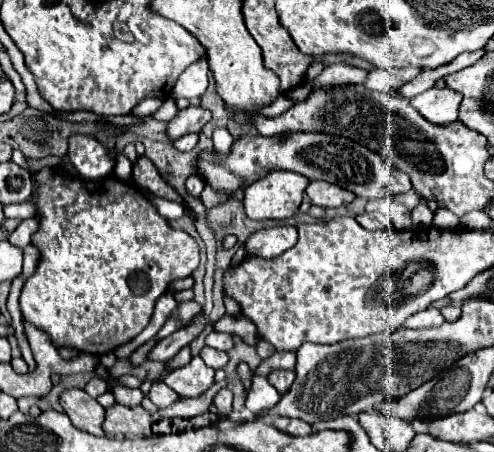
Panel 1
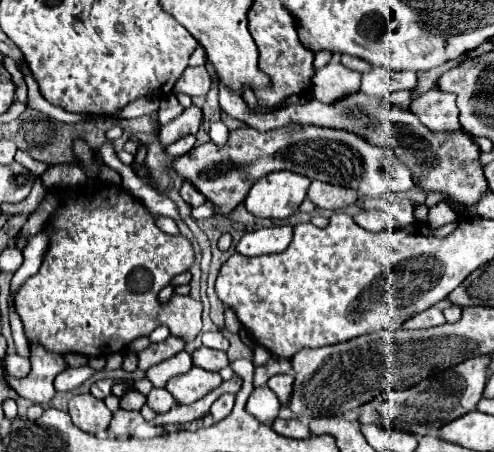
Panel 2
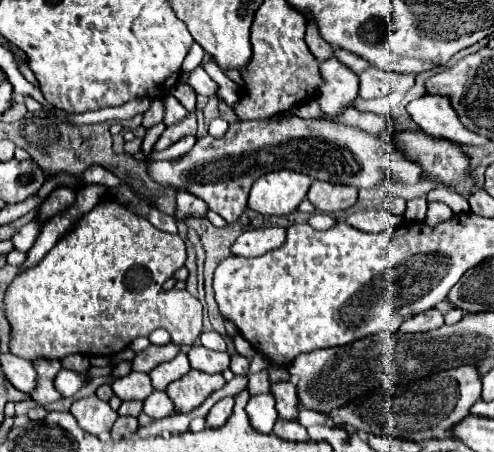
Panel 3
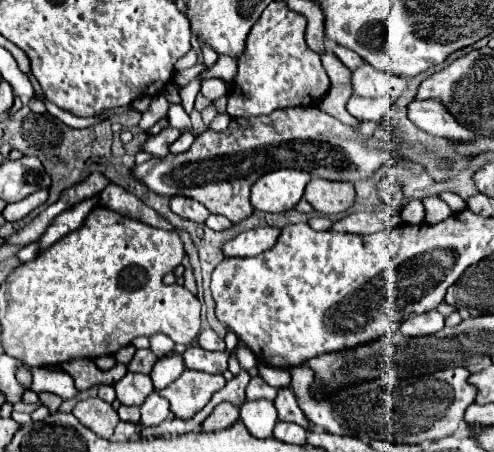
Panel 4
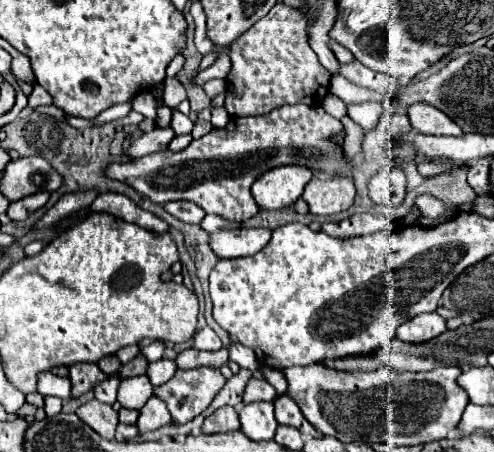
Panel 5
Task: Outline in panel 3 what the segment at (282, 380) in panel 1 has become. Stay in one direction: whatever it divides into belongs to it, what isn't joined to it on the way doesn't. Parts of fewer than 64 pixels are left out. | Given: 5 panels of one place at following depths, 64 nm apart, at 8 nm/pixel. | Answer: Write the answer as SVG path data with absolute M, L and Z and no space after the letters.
M292 382L272 384L272 394L276 398L276 410L284 420L298 420L298 396Z

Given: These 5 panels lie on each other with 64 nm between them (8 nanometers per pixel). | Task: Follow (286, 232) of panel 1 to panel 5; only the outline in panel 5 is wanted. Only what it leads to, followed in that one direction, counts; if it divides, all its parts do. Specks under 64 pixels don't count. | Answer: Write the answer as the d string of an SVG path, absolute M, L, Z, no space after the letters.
M222 228L208 236L208 244L218 258L252 256L268 244L272 232L266 228Z

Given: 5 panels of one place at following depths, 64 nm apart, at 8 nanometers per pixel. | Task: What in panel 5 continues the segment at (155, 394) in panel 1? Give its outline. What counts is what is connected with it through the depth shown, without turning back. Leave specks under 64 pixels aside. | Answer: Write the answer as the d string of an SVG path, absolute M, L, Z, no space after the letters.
M152 396L146 402L146 406L140 410L140 418L138 418L136 426L140 428L140 434L144 434L150 430L158 430L162 426L168 426L170 422L172 422L172 416L170 416L166 404L160 398Z

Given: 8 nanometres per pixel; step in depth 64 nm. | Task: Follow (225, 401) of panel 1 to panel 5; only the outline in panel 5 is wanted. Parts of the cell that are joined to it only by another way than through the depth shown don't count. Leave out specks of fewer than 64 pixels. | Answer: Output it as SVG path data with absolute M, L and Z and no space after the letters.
M224 406L204 420L202 432L204 434L220 434L220 432L234 432L238 428L240 428L240 422L238 422L236 410L230 406Z

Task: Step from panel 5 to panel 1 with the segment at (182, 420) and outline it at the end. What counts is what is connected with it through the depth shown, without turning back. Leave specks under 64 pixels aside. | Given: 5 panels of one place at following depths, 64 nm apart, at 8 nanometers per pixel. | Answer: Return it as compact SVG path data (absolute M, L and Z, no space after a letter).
M194 356L188 366L168 374L164 382L180 398L196 398L196 396L204 394L216 380L214 380L214 370L208 368L198 356Z

